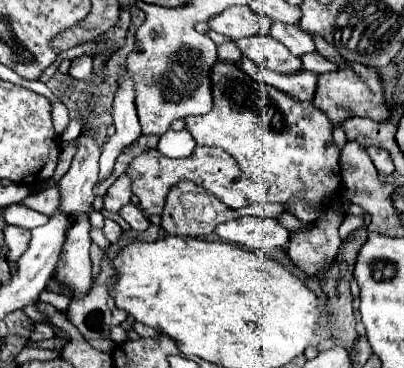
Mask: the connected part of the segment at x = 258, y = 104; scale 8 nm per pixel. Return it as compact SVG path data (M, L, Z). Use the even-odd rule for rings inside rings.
M216 60L216 64L210 70L210 82L212 82L212 96L214 106L204 116L190 116L186 118L186 130L194 136L196 144L200 146L212 146L222 148L228 152L240 172L252 180L258 182L266 190L266 200L256 204L285 204L290 198L306 198L314 204L324 204L330 200L332 192L340 190L340 166L338 166L338 148L334 146L332 130L328 116L314 108L314 104L302 104L300 100L294 100L292 96L286 96L284 92L278 92L276 88L270 88L268 84L262 84L258 80L250 80L238 64Z

